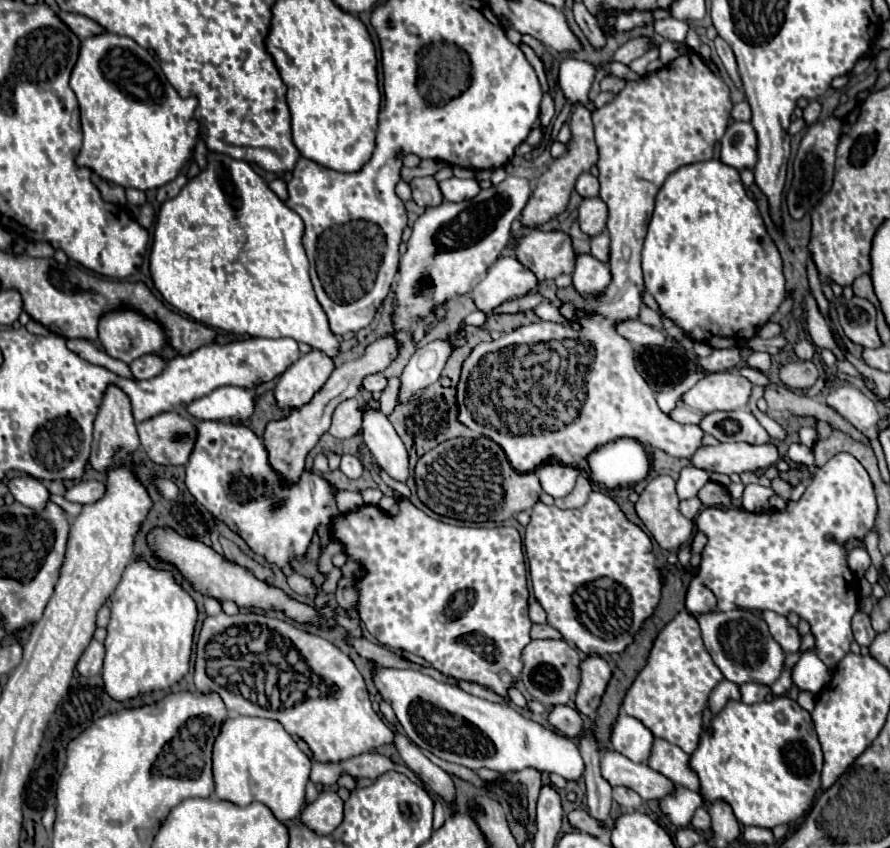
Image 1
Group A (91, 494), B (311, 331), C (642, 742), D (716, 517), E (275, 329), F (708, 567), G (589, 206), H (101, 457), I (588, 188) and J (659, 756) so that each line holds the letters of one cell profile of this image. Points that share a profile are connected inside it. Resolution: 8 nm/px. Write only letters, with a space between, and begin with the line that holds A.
A
B E
C
D F
G
H
I
J

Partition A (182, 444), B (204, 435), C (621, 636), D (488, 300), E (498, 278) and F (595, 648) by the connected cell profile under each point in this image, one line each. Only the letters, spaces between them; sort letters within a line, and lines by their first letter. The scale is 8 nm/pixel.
A
B
C F
D E

